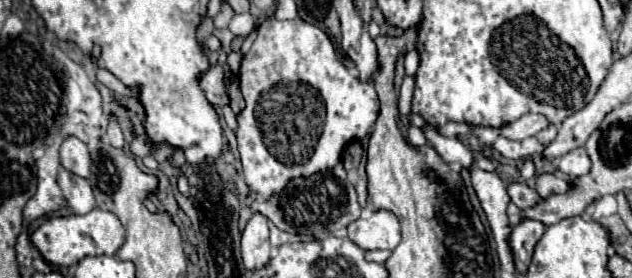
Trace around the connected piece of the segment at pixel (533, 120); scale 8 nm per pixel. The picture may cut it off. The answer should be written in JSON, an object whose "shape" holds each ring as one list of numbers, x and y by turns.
{"shape":[[528,113,528,115,522,115,520,119,516,119,514,123,508,123,506,127,500,129,500,133,508,139,526,139,526,137,532,137,536,135,538,131,546,129,550,125,550,121,544,117,544,115,534,115,534,113]]}

